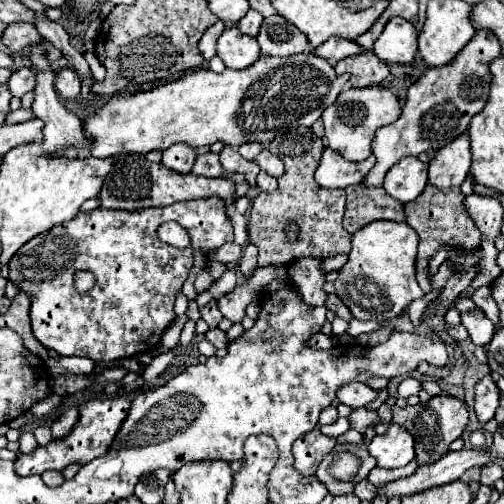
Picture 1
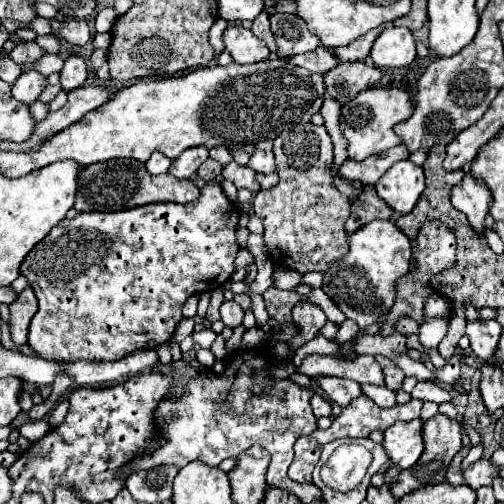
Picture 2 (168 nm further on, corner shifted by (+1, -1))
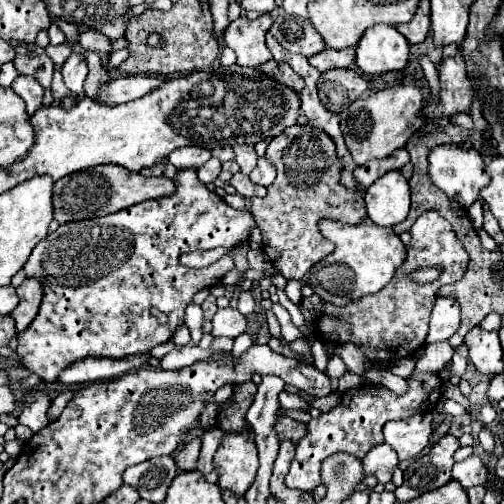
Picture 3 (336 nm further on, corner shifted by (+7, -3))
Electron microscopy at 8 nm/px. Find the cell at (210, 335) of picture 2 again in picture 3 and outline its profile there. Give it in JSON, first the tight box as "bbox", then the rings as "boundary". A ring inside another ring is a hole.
{"bbox":[185,304,203,344],"boundary":[[[189,304],[187,314],[185,314],[185,326],[191,330],[191,344],[199,344],[203,332],[201,332],[201,322],[203,322],[203,310],[199,304]]]}

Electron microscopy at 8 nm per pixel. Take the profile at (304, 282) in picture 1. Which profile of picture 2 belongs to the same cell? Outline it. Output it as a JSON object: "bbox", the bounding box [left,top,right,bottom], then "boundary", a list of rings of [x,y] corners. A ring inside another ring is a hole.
{"bbox":[289,302,327,348],"boundary":[[[299,302],[293,306],[293,322],[301,328],[301,334],[291,338],[289,344],[291,348],[299,348],[301,344],[309,342],[311,338],[315,338],[321,330],[321,326],[327,322],[323,310],[311,302]]]}

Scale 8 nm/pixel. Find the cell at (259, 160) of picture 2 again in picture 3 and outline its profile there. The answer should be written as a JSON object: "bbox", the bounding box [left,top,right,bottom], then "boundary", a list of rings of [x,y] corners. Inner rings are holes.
{"bbox":[233,144,257,174],"boundary":[[[245,144],[245,146],[233,146],[233,152],[235,152],[235,162],[241,166],[241,172],[243,174],[249,174],[255,164],[257,164],[257,154],[255,154],[255,148]]]}

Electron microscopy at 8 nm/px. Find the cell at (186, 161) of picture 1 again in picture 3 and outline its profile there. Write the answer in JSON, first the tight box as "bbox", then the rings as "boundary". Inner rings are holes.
{"bbox":[169,146,211,170],"boundary":[[[187,146],[187,148],[177,148],[173,154],[169,154],[169,162],[175,164],[177,170],[185,168],[199,168],[211,158],[211,152],[199,146]]]}

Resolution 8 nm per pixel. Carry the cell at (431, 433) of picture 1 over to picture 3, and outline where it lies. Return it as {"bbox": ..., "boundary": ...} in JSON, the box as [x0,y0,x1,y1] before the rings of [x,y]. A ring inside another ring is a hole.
{"bbox":[395,434,459,498],"boundary":[[[453,434],[443,436],[427,456],[419,456],[405,472],[405,482],[395,490],[397,498],[417,498],[425,492],[441,488],[451,480],[453,454],[459,440]]]}

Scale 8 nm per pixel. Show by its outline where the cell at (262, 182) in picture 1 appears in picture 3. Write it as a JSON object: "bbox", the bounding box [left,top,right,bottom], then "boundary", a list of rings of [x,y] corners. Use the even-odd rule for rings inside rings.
{"bbox":[249,156,275,186],"boundary":[[[261,156],[261,158],[257,160],[255,170],[253,170],[249,176],[251,176],[251,180],[253,180],[255,184],[269,186],[269,184],[275,180],[275,166],[273,166],[265,156]]]}

